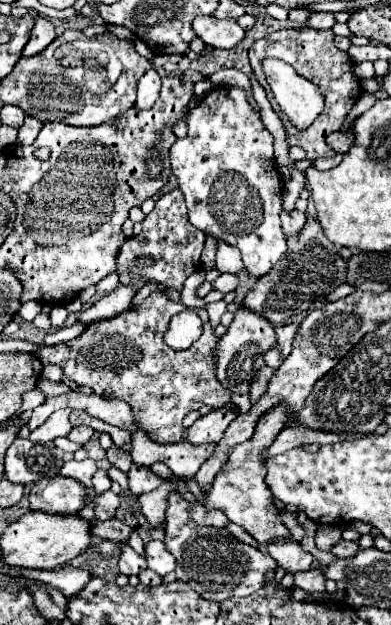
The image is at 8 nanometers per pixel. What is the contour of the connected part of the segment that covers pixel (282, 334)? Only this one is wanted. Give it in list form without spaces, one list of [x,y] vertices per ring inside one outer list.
[[[288,323],[288,325],[282,325],[282,327],[276,327],[276,335],[278,335],[278,349],[282,351],[282,359],[286,359],[290,355],[290,349],[292,349],[292,341],[298,333],[298,323]]]

